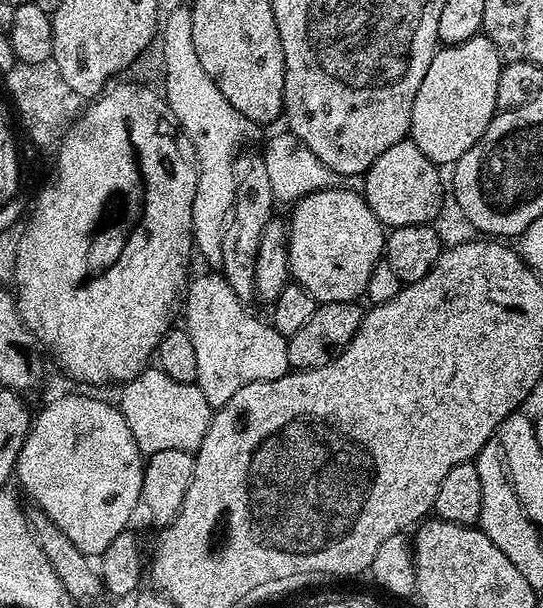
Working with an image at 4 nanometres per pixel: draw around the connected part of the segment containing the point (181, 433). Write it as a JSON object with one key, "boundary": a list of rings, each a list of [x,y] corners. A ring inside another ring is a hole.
{"boundary":[[[147,367],[140,375],[121,386],[120,408],[136,447],[144,455],[156,451],[188,451],[194,453],[204,439],[210,426],[212,408],[204,397],[204,391],[195,383],[176,383],[168,379],[161,369]]]}

